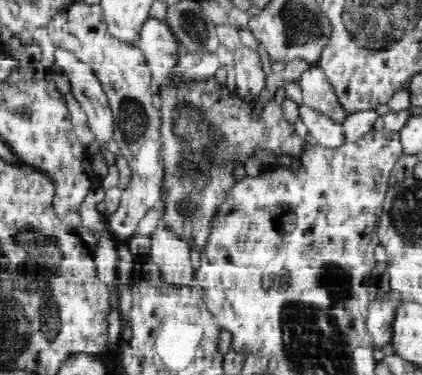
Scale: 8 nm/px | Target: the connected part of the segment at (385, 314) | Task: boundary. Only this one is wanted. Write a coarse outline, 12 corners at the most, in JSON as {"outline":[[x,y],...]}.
{"outline":[[401,297],[372,301],[367,329],[374,348],[390,344]]}

